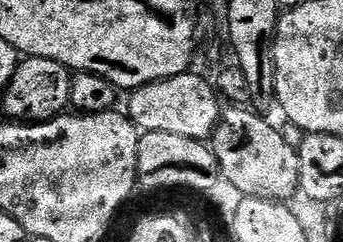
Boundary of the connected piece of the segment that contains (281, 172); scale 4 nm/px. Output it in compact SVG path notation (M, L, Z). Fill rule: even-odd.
M228 105L220 113L219 123L211 133L211 151L219 161L222 181L228 182L239 196L286 203L300 191L298 149L273 123L254 112L259 113L246 105Z

